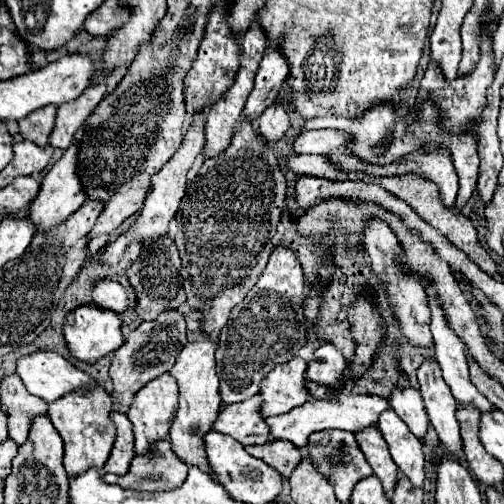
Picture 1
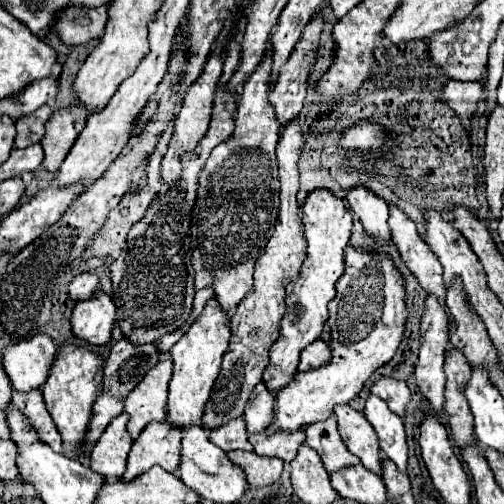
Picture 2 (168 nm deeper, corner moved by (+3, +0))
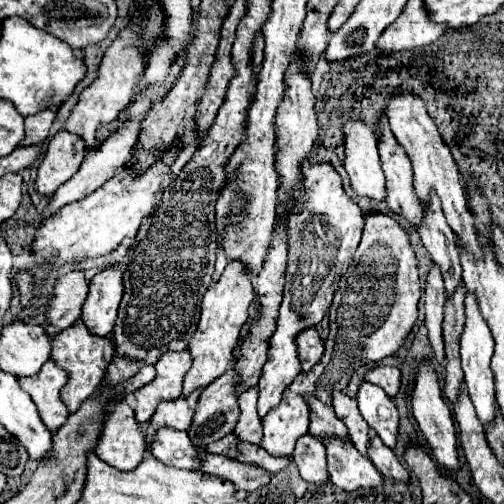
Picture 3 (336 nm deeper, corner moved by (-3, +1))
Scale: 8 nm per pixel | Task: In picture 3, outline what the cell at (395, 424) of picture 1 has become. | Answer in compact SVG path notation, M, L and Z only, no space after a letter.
M364 381L358 391L358 407L366 423L378 433L378 437L396 449L398 441L398 409L394 401L376 385Z

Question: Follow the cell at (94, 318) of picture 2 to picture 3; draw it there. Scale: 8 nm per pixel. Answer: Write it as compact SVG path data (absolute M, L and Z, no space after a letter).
M110 267L90 281L88 299L82 307L82 321L96 337L106 337L116 325L118 305L124 293L122 273L124 267Z

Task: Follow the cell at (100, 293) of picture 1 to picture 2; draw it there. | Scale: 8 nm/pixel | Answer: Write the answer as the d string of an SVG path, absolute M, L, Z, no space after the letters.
M78 274L72 278L72 282L68 284L68 296L72 302L80 302L86 300L94 294L94 290L100 288L100 280L94 274Z

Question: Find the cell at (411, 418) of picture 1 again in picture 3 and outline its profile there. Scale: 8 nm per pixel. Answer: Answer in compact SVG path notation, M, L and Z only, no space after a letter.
M376 367L366 373L366 379L370 383L382 387L388 397L396 397L402 375L400 375L400 369L396 369L396 367Z

